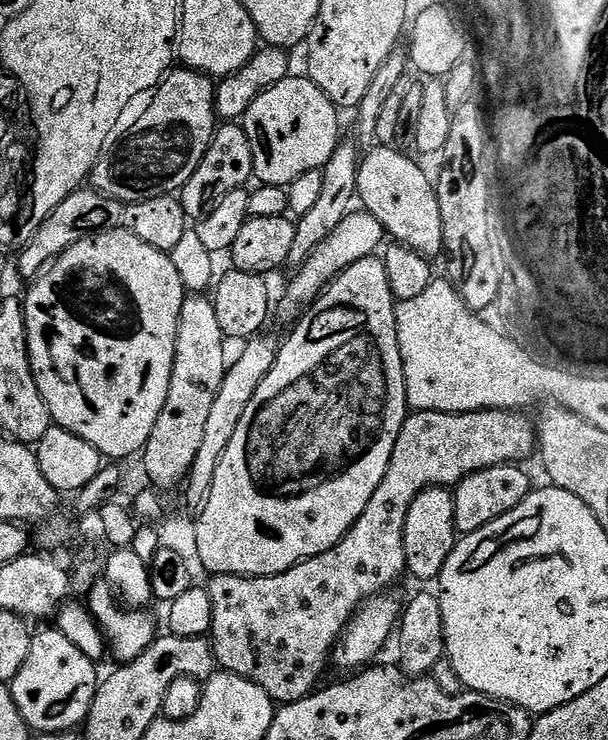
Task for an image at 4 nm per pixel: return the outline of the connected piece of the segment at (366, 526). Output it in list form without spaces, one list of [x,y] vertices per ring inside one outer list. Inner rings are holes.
[[[485,408],[482,412],[412,412],[404,419],[404,425],[402,426],[402,430],[398,434],[398,442],[394,442],[394,454],[392,455],[392,461],[390,462],[390,466],[386,470],[386,478],[382,478],[382,482],[378,486],[378,490],[374,490],[374,498],[370,498],[370,506],[366,506],[366,510],[362,515],[358,518],[358,522],[354,522],[354,526],[350,529],[349,532],[341,540],[339,540],[336,545],[330,549],[329,552],[323,552],[322,554],[318,554],[317,556],[312,556],[308,560],[303,560],[301,564],[296,564],[292,567],[289,572],[283,572],[282,574],[278,574],[277,576],[231,576],[230,574],[222,574],[221,576],[213,575],[211,577],[212,581],[206,584],[208,593],[210,594],[212,601],[214,602],[214,622],[212,623],[212,631],[210,633],[210,639],[216,649],[216,659],[218,661],[219,667],[226,672],[233,672],[234,674],[238,674],[242,678],[246,678],[247,680],[254,681],[258,686],[262,686],[262,690],[266,690],[270,694],[270,698],[277,705],[283,706],[286,704],[293,704],[294,702],[298,702],[302,698],[306,698],[307,696],[312,695],[313,692],[317,691],[320,679],[324,676],[324,671],[327,670],[328,664],[330,668],[330,661],[333,659],[336,645],[340,643],[340,637],[344,634],[344,628],[347,626],[349,622],[351,622],[353,616],[355,616],[356,611],[362,607],[363,604],[366,603],[367,600],[373,599],[377,594],[384,594],[389,591],[388,588],[391,584],[396,584],[400,580],[400,575],[403,577],[406,572],[406,550],[404,549],[404,531],[406,530],[406,514],[410,514],[410,506],[414,502],[414,498],[418,498],[418,494],[424,488],[430,488],[433,486],[455,486],[460,483],[460,481],[465,480],[470,474],[474,474],[478,470],[486,470],[490,466],[498,466],[499,464],[516,464],[517,462],[524,462],[520,460],[524,460],[528,455],[535,453],[538,448],[538,433],[534,427],[533,421],[531,419],[528,420],[527,415],[521,414],[519,411],[515,412],[503,412],[502,410],[494,410],[493,408]]]

